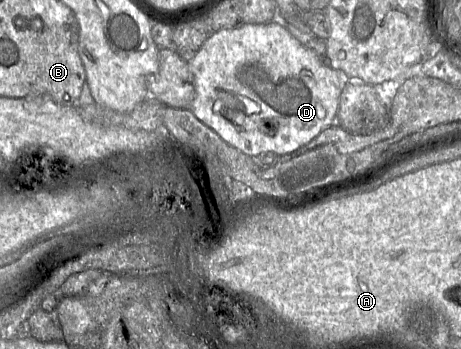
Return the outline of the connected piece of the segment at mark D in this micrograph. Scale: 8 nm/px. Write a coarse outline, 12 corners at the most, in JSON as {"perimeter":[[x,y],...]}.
{"perimeter":[[285,27],[212,32],[189,109],[248,156],[337,121],[344,87]]}

